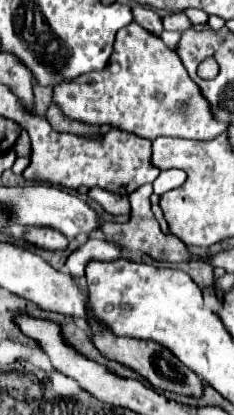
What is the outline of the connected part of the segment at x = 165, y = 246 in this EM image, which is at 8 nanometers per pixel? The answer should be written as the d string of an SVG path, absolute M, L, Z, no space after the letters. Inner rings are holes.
M143 185L139 187L135 193L131 193L129 197L129 203L131 203L131 219L129 223L111 223L111 221L103 221L99 231L103 233L105 241L111 241L115 245L119 245L123 249L125 255L139 255L139 253L147 253L149 257L157 259L157 261L173 261L173 263L179 263L179 261L185 261L189 255L187 251L187 245L179 239L179 237L173 237L173 233L161 233L159 229L159 223L155 221L153 213L151 213L151 203L149 203L149 195L153 193L151 185Z

